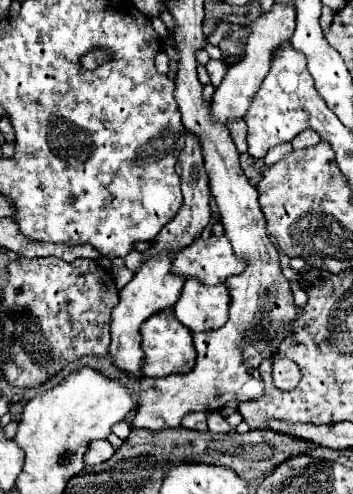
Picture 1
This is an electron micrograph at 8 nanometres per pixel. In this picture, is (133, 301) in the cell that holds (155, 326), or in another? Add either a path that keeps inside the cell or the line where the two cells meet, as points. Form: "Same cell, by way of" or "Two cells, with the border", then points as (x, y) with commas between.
Two cells, with the border (143, 376), (145, 353), (141, 346), (141, 326), (152, 315), (158, 314), (167, 308), (173, 308)

